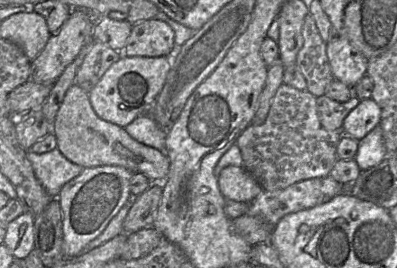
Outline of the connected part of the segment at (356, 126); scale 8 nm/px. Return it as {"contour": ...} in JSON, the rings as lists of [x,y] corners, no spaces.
{"contour":[[[372,98],[360,100],[359,104],[344,119],[342,134],[360,141],[380,124],[380,120],[379,105]]]}

